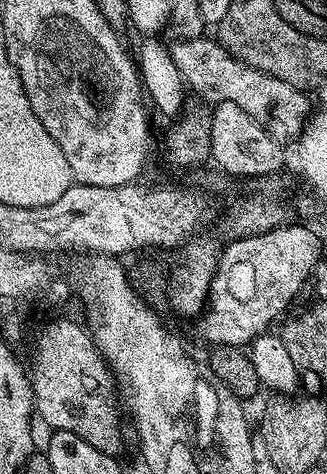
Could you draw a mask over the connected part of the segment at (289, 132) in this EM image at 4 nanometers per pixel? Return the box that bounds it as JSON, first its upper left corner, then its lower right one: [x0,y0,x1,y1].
[171,36,311,145]

